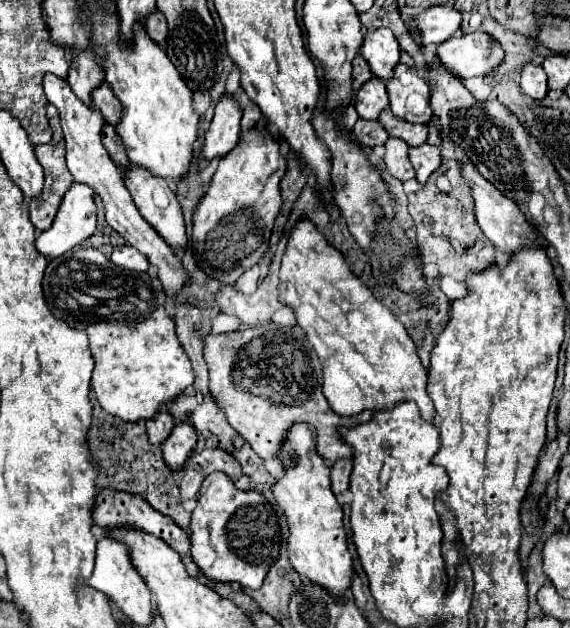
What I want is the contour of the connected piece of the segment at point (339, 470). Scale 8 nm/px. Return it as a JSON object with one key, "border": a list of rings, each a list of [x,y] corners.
{"border":[[[338,459],[334,465],[332,465],[332,491],[336,495],[344,493],[350,485],[350,473],[352,473],[352,461],[346,461],[346,459]]]}

